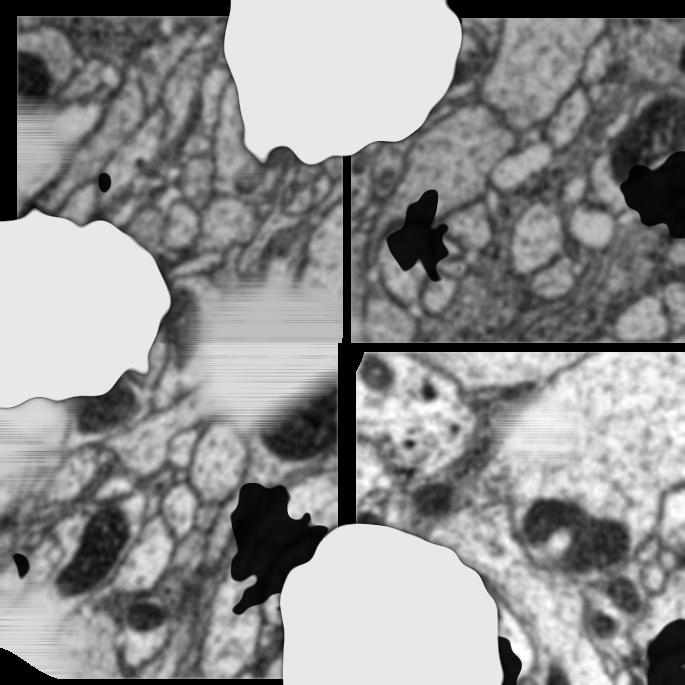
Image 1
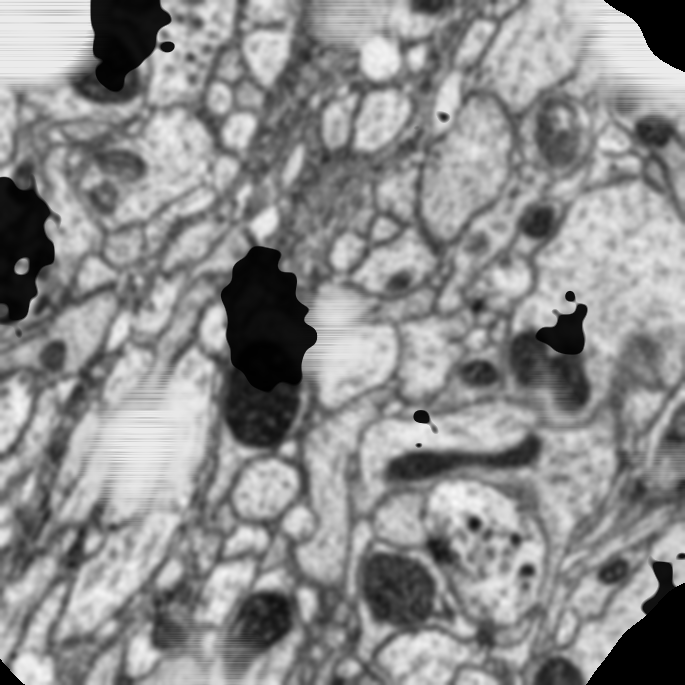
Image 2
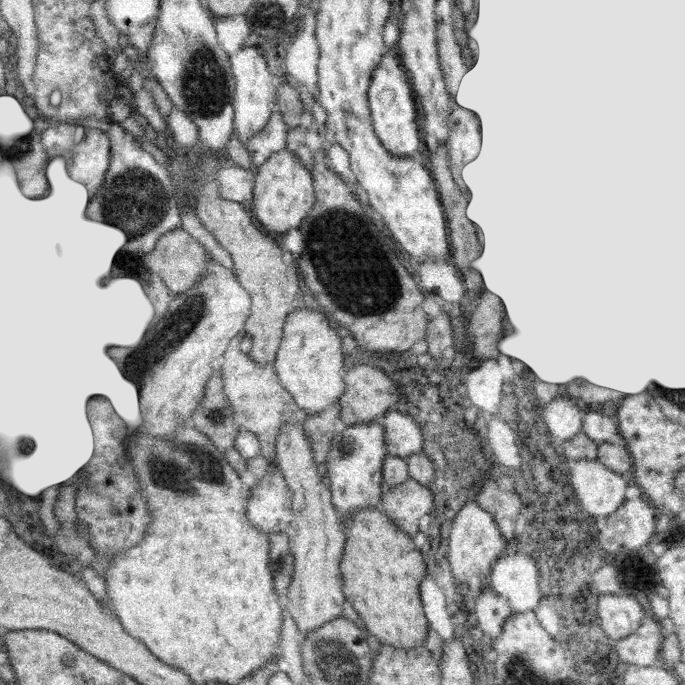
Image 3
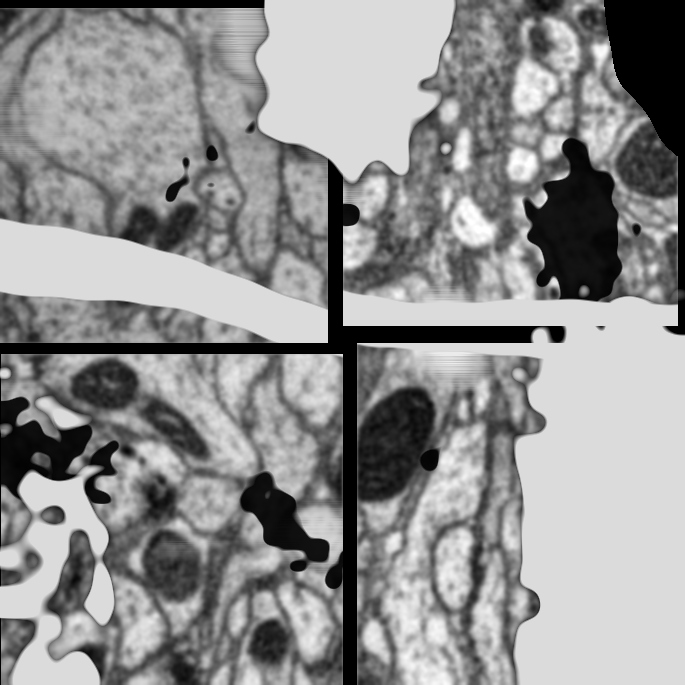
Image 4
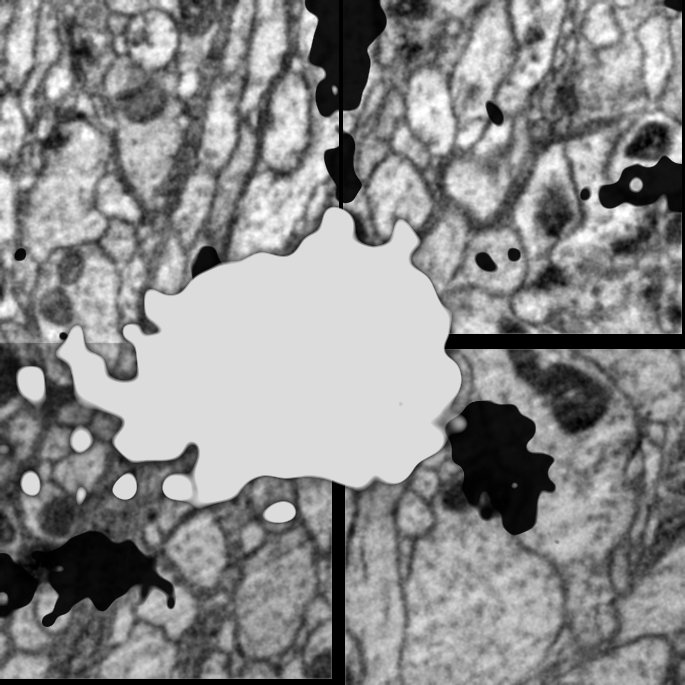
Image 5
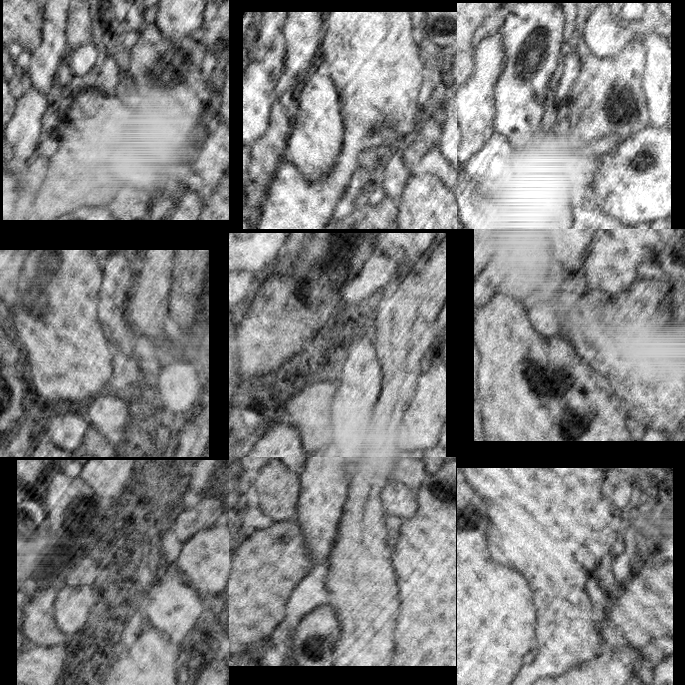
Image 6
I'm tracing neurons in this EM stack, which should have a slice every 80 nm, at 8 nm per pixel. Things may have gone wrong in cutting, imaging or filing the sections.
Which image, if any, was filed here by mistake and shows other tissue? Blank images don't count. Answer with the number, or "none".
none

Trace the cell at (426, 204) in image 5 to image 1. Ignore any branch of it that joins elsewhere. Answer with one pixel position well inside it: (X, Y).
(217, 463)

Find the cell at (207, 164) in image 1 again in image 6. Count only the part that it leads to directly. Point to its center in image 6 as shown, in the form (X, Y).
(130, 204)

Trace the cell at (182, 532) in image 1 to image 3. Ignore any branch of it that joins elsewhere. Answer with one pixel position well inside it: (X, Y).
(272, 137)

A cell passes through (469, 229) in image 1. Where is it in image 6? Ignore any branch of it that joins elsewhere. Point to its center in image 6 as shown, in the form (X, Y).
(280, 489)

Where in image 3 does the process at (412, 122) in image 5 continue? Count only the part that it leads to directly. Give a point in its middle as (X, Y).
(254, 94)

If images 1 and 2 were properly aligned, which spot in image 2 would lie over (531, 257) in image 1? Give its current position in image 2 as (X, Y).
(360, 136)

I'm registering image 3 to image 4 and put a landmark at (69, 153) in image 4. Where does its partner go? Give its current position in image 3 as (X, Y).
(145, 563)

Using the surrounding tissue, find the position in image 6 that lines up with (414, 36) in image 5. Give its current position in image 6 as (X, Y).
(447, 54)

